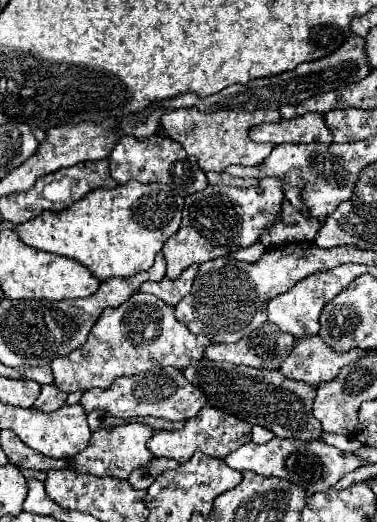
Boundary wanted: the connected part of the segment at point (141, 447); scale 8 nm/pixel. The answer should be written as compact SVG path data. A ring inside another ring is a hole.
M123 423L113 429L99 429L91 435L89 445L77 453L73 461L73 471L79 475L95 475L95 477L113 477L119 481L127 481L129 475L135 469L145 467L147 463L153 461L153 455L147 449L147 439L153 435L151 427L145 427L141 423Z

